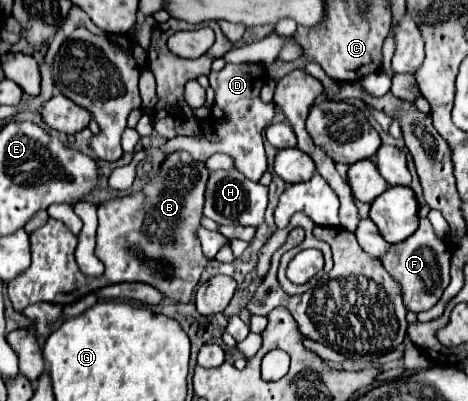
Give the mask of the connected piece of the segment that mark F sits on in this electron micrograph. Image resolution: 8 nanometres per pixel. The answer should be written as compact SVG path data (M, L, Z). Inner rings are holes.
M422 218L418 230L410 238L406 238L406 242L394 244L394 250L390 250L386 258L382 258L382 264L388 270L388 274L400 284L402 300L408 310L430 310L440 300L444 288L450 282L450 252L452 250L448 248L448 244L436 238L428 218Z

